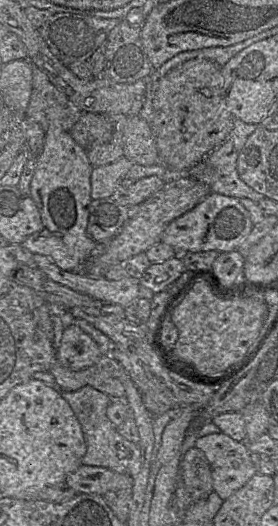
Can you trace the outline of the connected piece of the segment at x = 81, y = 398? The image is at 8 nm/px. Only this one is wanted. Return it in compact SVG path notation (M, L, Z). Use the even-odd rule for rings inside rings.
M49 371L36 372L33 374L33 378L42 380L57 390L71 406L81 424L87 446L86 453L82 458L83 464L108 468L121 474L130 475L133 478L139 473L141 469L141 451L138 444L120 435L116 430L116 426L107 416L107 406L111 401L111 397L90 385L86 385L75 391L60 390ZM118 443L123 444L127 449L127 456L122 460L117 457L116 446Z

